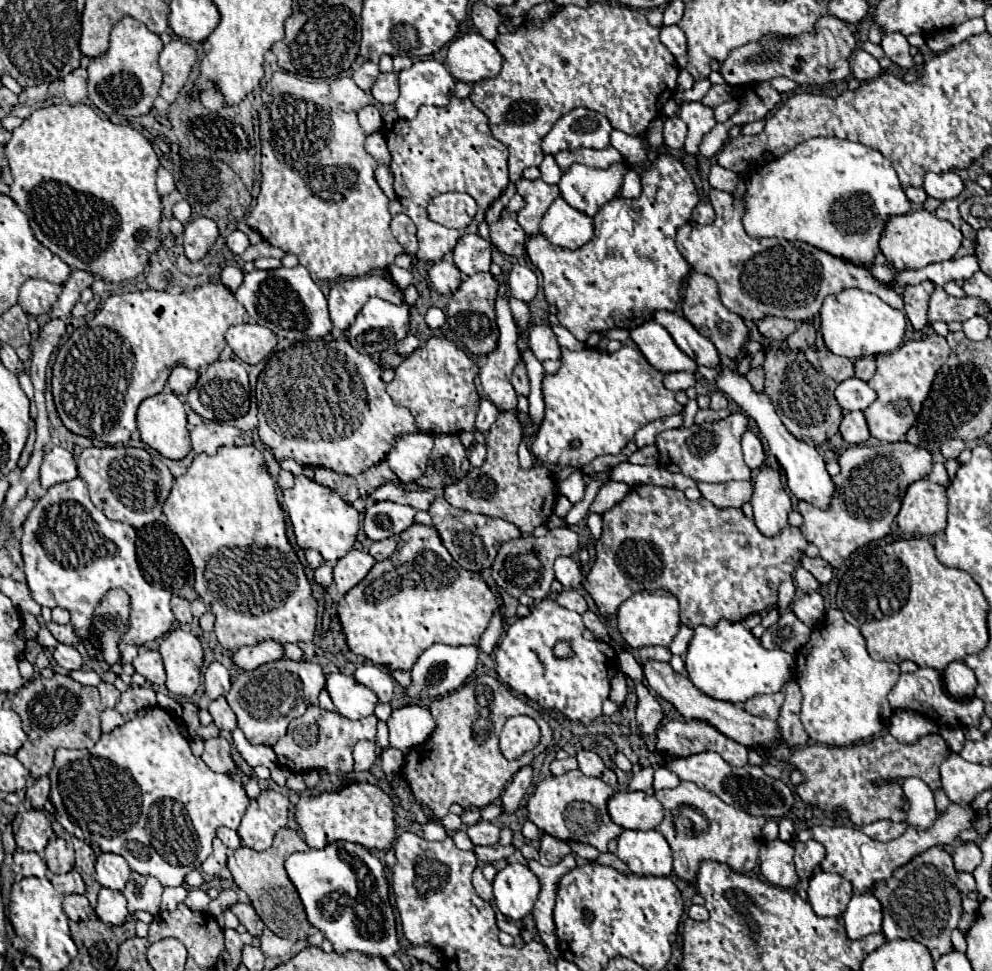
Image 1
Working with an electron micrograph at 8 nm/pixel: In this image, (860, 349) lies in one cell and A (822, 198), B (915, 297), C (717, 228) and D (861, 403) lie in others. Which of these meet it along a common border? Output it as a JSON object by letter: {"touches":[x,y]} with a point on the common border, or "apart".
{"A":"apart","B":{"touches":[906,317]},"C":{"touches":[864,291]},"D":"apart"}

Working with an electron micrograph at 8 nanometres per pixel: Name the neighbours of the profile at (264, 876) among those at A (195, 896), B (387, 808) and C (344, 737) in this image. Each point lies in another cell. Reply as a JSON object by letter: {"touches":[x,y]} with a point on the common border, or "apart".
{"A":"apart","B":{"touches":[303,840]},"C":"apart"}

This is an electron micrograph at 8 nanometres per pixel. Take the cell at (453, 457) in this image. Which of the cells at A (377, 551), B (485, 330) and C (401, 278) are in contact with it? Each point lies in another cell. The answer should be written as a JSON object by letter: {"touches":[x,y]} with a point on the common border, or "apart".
{"A":"apart","B":"apart","C":"apart"}

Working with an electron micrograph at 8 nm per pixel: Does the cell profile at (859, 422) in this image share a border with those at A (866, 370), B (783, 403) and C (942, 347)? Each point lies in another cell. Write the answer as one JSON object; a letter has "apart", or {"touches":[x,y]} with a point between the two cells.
{"A":"apart","B":{"touches":[840,421]},"C":{"touches":[866,423]}}

